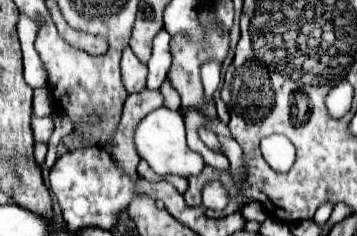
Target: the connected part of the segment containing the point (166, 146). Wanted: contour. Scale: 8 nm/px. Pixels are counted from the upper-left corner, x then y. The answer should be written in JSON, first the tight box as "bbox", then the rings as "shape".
{"bbox":[134,106,204,176],"shape":[[[166,106],[150,112],[146,118],[142,118],[134,130],[134,146],[142,160],[150,164],[150,168],[160,174],[176,174],[176,176],[196,176],[204,168],[204,160],[200,154],[192,152],[186,146],[186,132],[184,132],[184,118],[178,110],[170,110]]]}

